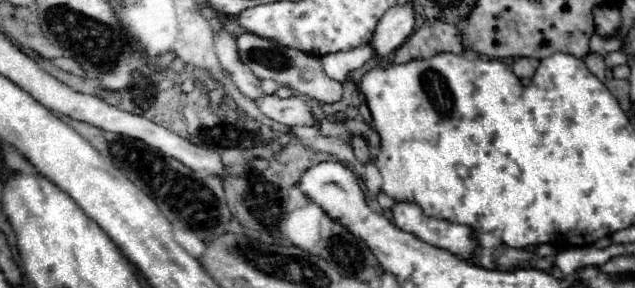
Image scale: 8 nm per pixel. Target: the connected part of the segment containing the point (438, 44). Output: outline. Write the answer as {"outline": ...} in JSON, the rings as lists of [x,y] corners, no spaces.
{"outline":[[[426,19],[420,29],[416,29],[402,47],[396,49],[394,63],[404,63],[412,59],[432,57],[436,53],[464,53],[462,37],[458,35],[456,25],[442,19]]]}

